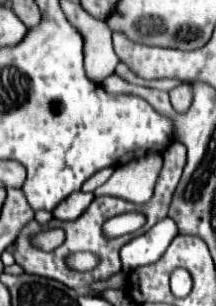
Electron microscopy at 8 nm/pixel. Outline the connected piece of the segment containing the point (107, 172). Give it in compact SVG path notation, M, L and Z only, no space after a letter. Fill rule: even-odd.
M108 167L108 169L102 169L102 171L94 173L94 175L92 175L92 177L90 177L90 179L84 183L82 191L94 191L94 189L98 189L100 185L104 185L104 183L110 179L112 171L114 171L114 167Z

